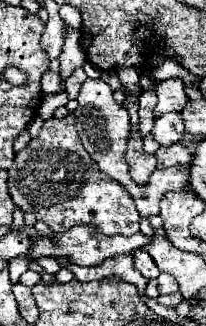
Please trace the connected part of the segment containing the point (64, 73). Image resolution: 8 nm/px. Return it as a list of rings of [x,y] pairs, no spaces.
[[[68,24],[66,26],[66,36],[64,36],[64,48],[62,48],[62,54],[58,56],[60,60],[60,78],[62,78],[62,88],[58,92],[64,92],[64,82],[66,78],[80,66],[86,64],[86,56],[80,48],[80,30],[74,30],[70,28]]]

